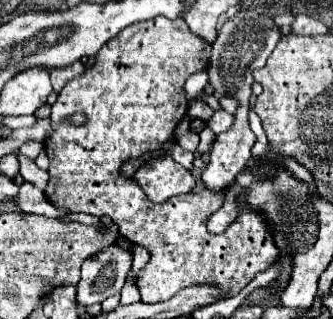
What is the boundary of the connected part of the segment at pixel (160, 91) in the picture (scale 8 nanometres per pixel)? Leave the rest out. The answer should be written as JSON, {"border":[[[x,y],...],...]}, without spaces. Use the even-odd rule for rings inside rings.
{"border":[[[157,17],[151,21],[141,21],[125,27],[121,35],[115,35],[109,43],[105,43],[105,47],[101,47],[101,51],[97,53],[93,67],[87,69],[81,77],[69,79],[67,85],[61,89],[55,105],[51,107],[55,133],[44,143],[45,153],[51,161],[49,185],[45,197],[49,199],[51,205],[59,209],[69,209],[75,213],[81,211],[95,217],[107,215],[119,225],[119,233],[123,237],[151,251],[151,259],[137,279],[137,289],[141,293],[141,301],[145,303],[167,301],[177,291],[201,283],[215,283],[221,289],[225,289],[229,297],[233,297],[257,273],[269,269],[279,257],[279,249],[273,243],[265,219],[261,219],[261,215],[255,211],[249,209],[243,211],[223,235],[211,235],[207,231],[207,219],[221,207],[225,197],[223,191],[211,193],[205,189],[201,193],[173,197],[167,203],[157,205],[145,197],[145,193],[133,179],[125,179],[119,175],[119,169],[127,159],[159,149],[163,141],[167,141],[173,135],[177,123],[187,115],[187,99],[183,89],[185,81],[195,71],[205,69],[209,57],[211,57],[211,45],[205,39],[193,35],[183,19],[171,21],[165,17]],[[77,111],[87,115],[87,123],[83,127],[63,121],[65,117]]]}

